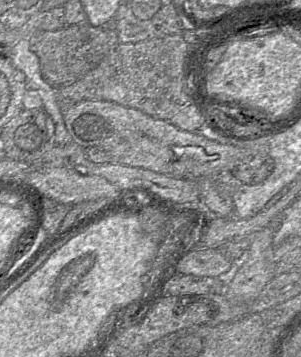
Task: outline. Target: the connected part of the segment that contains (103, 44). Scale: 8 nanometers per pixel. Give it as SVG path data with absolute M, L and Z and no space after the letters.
M87 22L65 25L55 31L37 30L28 38L30 50L39 59L42 78L53 88L62 88L78 81L120 43L116 30L94 27Z

